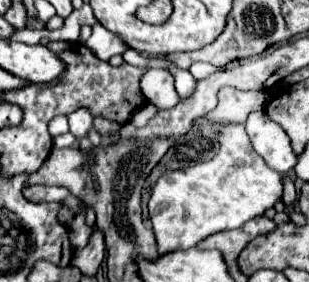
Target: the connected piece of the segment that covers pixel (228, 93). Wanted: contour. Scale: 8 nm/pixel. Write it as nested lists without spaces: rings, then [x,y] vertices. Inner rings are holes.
[[[221,88],[221,92],[217,94],[219,104],[213,112],[209,112],[205,118],[207,122],[245,122],[247,116],[255,110],[263,110],[267,94],[257,90],[257,92],[243,92],[237,88]]]

